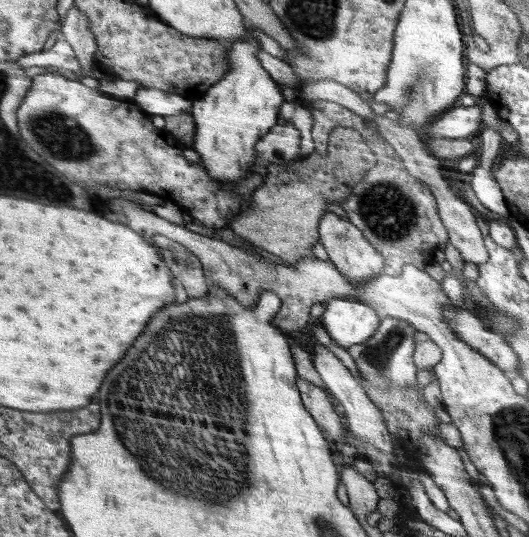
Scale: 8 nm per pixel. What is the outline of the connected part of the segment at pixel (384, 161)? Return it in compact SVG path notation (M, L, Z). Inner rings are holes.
M299 89L299 99L297 100L307 111L312 113L314 119L312 127L312 138L315 144L315 152L321 155L326 154L328 147L328 135L332 129L337 126L351 127L360 132L360 135L366 140L366 143L372 151L376 154L378 165L372 168L365 177L352 190L350 197L341 203L341 207L347 213L349 221L360 228L363 234L368 238L369 243L382 256L384 256L384 273L387 275L396 276L403 273L405 265L414 265L422 270L435 261L435 253L437 249L443 249L441 245L447 243L447 228L442 224L440 215L436 208L436 199L433 197L431 190L427 184L423 184L416 176L413 176L408 171L404 160L400 158L399 154L383 139L379 133L378 127L369 119L361 117L353 110L347 109L343 106L338 106L331 101L316 99L315 101L306 101L302 99L302 93Z

